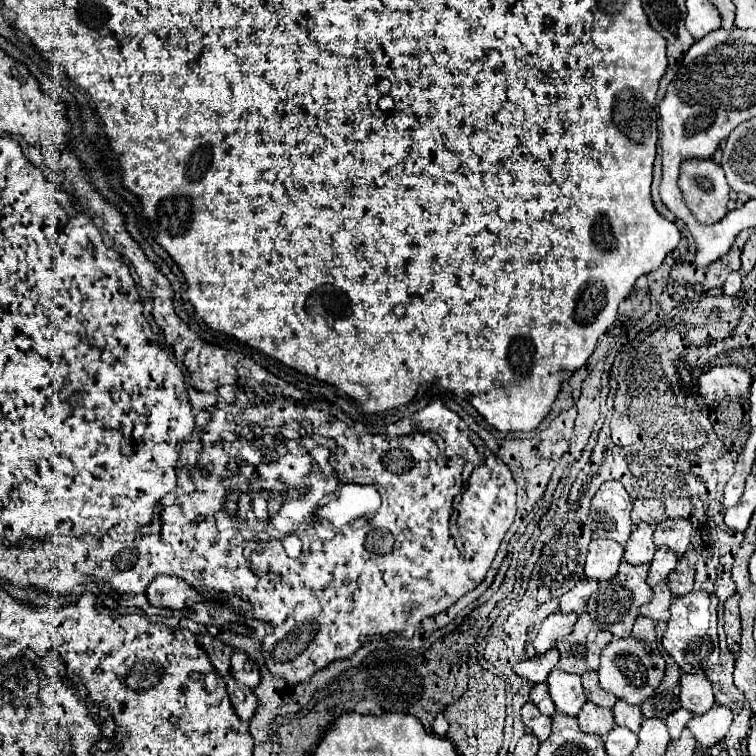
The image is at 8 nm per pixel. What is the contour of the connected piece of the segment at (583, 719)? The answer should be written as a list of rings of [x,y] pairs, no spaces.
[[[584,703],[582,711],[578,713],[578,723],[584,733],[596,733],[606,735],[614,727],[614,717],[610,709],[602,709],[594,703]]]

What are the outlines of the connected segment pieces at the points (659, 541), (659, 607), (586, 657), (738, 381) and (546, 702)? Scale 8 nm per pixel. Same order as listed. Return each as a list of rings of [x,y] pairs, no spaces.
[[[664,519],[654,527],[654,543],[656,547],[668,545],[680,557],[690,547],[690,531],[688,519]]]
[[[660,581],[654,587],[654,597],[650,603],[640,607],[640,615],[650,617],[652,621],[668,621],[670,619],[670,603],[672,603],[672,593],[666,585],[666,581]]]
[[[582,613],[570,635],[562,637],[556,647],[560,651],[558,667],[566,673],[582,675],[584,671],[598,671],[600,651],[612,639],[610,631],[600,631],[588,613]]]
[[[712,367],[698,377],[698,391],[704,401],[714,403],[718,397],[746,397],[752,385],[750,373],[742,367]]]
[[[538,683],[538,685],[532,687],[532,691],[530,691],[530,701],[540,709],[540,713],[544,713],[544,715],[548,715],[548,717],[556,713],[556,707],[554,707],[554,703],[552,703],[552,699],[550,699],[548,685],[546,685],[546,683]]]

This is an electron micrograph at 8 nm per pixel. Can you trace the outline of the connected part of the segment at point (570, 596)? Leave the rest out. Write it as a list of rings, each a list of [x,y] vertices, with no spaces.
[[[582,579],[576,583],[568,593],[560,597],[560,611],[564,613],[578,613],[588,605],[590,595],[598,589],[598,581],[594,579]]]

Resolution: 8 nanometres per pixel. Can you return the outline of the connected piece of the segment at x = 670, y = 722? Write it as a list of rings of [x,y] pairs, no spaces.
[[[676,709],[674,713],[670,713],[670,717],[666,719],[666,725],[668,725],[668,731],[670,731],[672,739],[680,737],[680,733],[686,727],[686,723],[688,723],[690,717],[692,717],[692,713],[686,711],[686,709]]]

